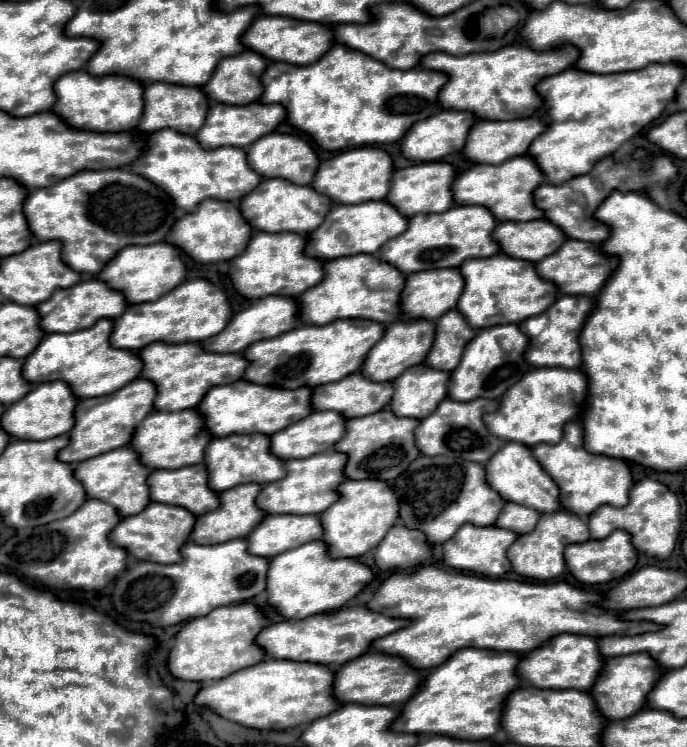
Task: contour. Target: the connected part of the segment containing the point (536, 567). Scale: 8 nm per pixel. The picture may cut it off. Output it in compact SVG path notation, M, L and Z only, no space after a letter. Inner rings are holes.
M561 509L557 513L541 515L541 519L537 523L537 529L533 529L533 533L519 535L517 541L509 547L507 557L513 565L513 571L519 573L521 577L537 579L537 581L551 581L565 571L565 559L563 559L565 545L585 543L585 541L589 541L587 523L581 521L575 513L569 513L569 511Z

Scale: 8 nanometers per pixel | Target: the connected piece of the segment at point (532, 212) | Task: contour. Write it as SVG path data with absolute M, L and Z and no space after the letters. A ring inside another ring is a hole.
M529 155L513 157L503 165L475 165L455 177L451 185L455 205L481 205L493 213L497 221L533 221L543 213L533 205L533 189L543 183L543 173Z

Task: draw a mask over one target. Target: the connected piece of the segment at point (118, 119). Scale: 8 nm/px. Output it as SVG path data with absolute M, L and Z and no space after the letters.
M73 71L67 73L65 77L59 77L53 85L55 91L55 105L53 113L61 117L63 121L69 121L73 129L97 129L97 133L121 133L121 131L133 131L137 127L137 121L141 119L141 93L143 85L139 81L133 81L131 77L121 77L121 75L109 75L109 77L93 77L87 71Z

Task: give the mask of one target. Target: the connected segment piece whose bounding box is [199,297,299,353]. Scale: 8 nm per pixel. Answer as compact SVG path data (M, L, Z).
M263 297L261 301L255 301L251 307L235 313L229 321L229 325L215 337L205 339L201 345L201 349L209 351L209 353L243 353L251 343L269 339L269 337L277 337L289 329L293 329L297 325L297 301L291 297Z

